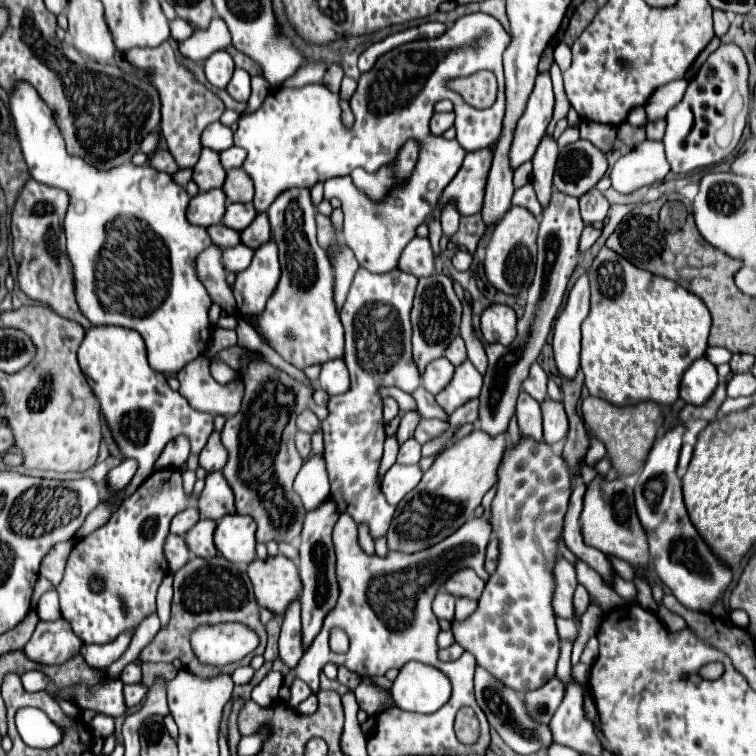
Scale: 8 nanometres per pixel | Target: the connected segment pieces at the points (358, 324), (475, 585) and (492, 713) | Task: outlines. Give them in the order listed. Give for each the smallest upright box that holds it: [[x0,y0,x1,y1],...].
[[323,268,421,540],[445,570,485,600],[475,666,553,754]]

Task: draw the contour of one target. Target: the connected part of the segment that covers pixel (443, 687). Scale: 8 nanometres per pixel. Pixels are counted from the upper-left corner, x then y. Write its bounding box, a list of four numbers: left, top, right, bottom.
[391,662,451,714]

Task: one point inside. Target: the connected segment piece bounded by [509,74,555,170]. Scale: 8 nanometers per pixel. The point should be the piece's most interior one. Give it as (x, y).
(531, 127)

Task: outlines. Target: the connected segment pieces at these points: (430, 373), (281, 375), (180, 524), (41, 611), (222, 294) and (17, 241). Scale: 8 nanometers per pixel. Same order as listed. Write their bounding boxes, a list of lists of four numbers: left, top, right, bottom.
[[423,358,455,394],[221,356,315,542],[171,506,199,536],[37,592,59,620],[197,244,235,314],[11,180,91,330]]

